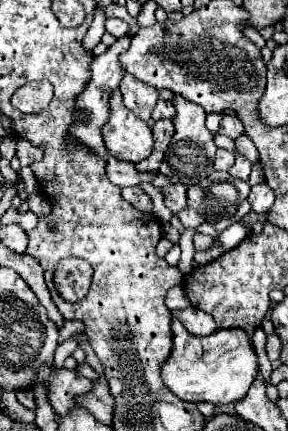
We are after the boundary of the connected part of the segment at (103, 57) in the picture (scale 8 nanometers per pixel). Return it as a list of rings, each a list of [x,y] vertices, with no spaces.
[[[125,34],[119,40],[115,40],[115,44],[107,48],[107,52],[103,52],[99,56],[93,56],[91,78],[89,78],[87,86],[83,88],[83,92],[75,100],[75,108],[81,112],[81,116],[73,118],[73,124],[69,128],[69,140],[77,142],[79,146],[85,146],[87,150],[91,150],[97,156],[105,156],[107,154],[107,148],[105,148],[103,138],[101,138],[101,128],[109,120],[109,98],[111,98],[111,92],[119,88],[119,82],[123,78],[123,68],[119,64],[119,54],[129,48],[129,42],[131,42],[131,38]]]

